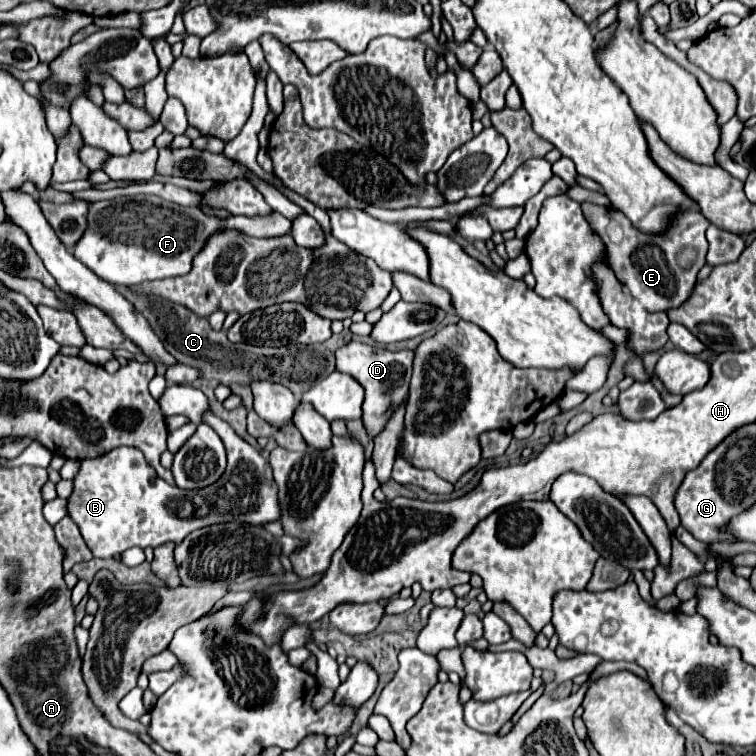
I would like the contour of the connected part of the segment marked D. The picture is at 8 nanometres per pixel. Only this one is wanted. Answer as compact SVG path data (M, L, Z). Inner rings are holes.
M350 341L336 351L336 369L340 373L352 375L366 391L362 419L372 437L376 437L380 429L384 429L392 411L398 409L400 403L406 399L412 375L412 357L414 351L388 351L384 347L366 345L360 341Z

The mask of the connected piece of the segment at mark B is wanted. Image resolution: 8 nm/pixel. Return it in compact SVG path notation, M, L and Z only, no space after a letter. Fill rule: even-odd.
M206 413L204 421L216 429L216 433L220 435L228 451L228 467L224 475L214 485L204 489L184 491L184 489L178 489L176 485L168 485L146 463L144 455L132 447L118 447L102 457L80 461L80 471L74 479L74 491L68 499L68 515L80 527L80 533L94 557L102 557L102 559L114 557L116 553L122 553L130 547L144 549L144 547L158 547L168 541L180 543L188 533L214 523L236 521L236 523L250 523L250 525L266 525L280 519L280 501L276 497L276 483L272 481L272 469L268 461L260 455L260 451L256 451L250 443L238 437L234 429L214 413Z

